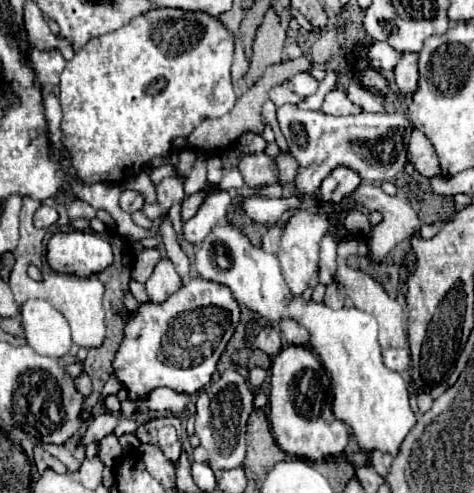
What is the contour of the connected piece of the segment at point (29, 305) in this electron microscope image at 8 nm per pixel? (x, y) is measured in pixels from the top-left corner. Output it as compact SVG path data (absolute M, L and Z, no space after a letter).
M27 300L21 306L27 344L41 356L63 358L71 350L71 330L65 316L45 300Z

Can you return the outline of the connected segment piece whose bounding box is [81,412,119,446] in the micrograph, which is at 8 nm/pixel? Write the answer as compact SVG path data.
M105 412L105 414L101 414L101 416L97 416L97 418L93 418L93 422L89 424L89 428L87 428L87 434L81 438L81 444L91 444L91 442L95 442L95 440L101 440L103 436L107 436L107 434L111 434L115 428L117 428L117 416L113 416L113 414L109 414L109 412Z

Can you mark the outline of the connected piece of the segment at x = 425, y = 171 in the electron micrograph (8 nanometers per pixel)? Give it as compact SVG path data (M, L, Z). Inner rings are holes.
M416 128L412 132L409 146L407 146L407 160L427 178L443 176L443 170L439 168L435 150L431 148L431 142Z

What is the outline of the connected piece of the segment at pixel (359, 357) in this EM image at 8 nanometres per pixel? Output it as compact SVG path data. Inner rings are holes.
M231 222L215 224L195 256L195 268L201 278L229 286L235 300L251 312L259 314L267 322L291 318L303 326L311 336L309 346L319 354L331 376L335 416L351 426L353 436L363 450L381 450L397 456L399 444L415 426L415 414L409 406L403 376L383 364L381 346L377 342L377 322L371 314L357 310L355 306L333 310L315 300L291 296L277 256L265 252L261 246L253 246L243 230Z

